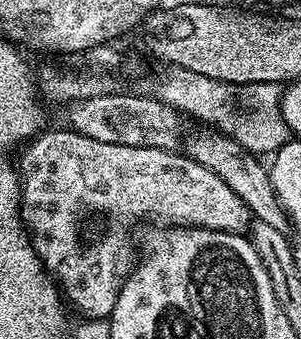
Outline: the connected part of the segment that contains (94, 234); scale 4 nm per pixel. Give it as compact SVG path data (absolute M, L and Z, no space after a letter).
M46 129L35 135L21 148L21 151L23 150L22 156L17 156L16 166L22 184L22 205L20 208L22 221L29 234L30 242L33 243L34 251L38 255L43 268L49 271L56 280L65 302L73 310L75 307L82 314L79 316L86 319L105 320L112 313L112 309L116 305L118 288L122 286L123 281L122 258L125 257L126 249L130 245L130 219L155 219L156 222L162 223L161 225L171 227L203 227L213 231L249 232L252 226L252 216L250 210L244 205L244 201L240 201L240 197L236 193L232 193L232 189L228 189L228 185L224 185L224 181L220 181L220 177L216 177L216 173L212 173L212 169L204 169L204 165L200 165L189 155L179 153L174 149L148 149L147 147L112 145L104 141L92 141L92 137L84 137L76 130L65 130L49 131L49 129Z

